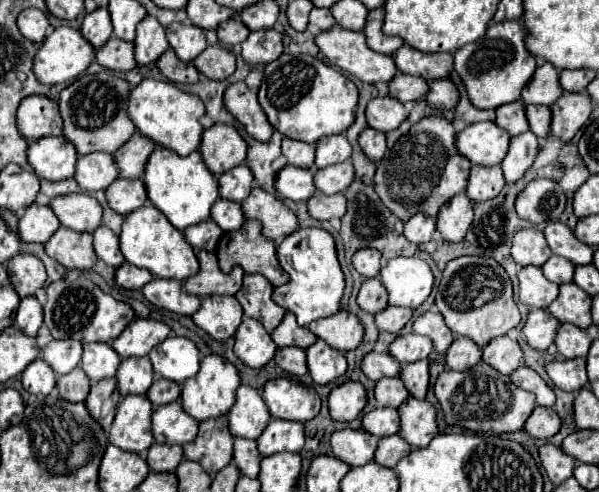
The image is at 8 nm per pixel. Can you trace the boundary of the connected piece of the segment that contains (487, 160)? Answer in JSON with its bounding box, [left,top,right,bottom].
[458,121,510,165]

